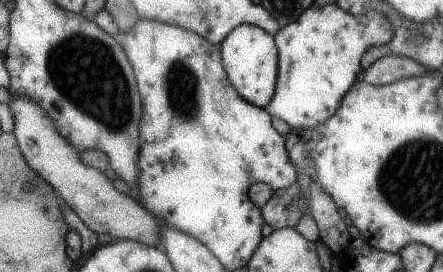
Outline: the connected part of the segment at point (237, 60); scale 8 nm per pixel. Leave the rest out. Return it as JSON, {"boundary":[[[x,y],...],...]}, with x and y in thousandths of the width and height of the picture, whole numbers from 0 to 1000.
{"boundary":[[[544,88],[512,129],[497,169],[503,176],[499,224],[506,232],[508,261],[515,265],[517,298],[521,298],[526,320],[533,320],[562,379],[578,382],[587,397],[603,393],[623,342],[625,276],[632,261],[632,184],[623,162],[621,136],[607,118],[594,114],[587,99],[576,99],[567,88]]]}

